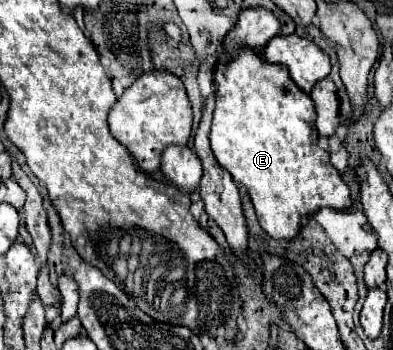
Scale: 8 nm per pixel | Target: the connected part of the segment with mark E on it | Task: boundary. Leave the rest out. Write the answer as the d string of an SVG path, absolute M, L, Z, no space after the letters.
M239 50L235 60L215 66L217 108L211 126L211 150L217 162L247 188L261 228L275 240L293 240L301 218L319 208L351 208L349 186L329 162L329 152L317 146L315 108L281 64L267 64L251 50Z

